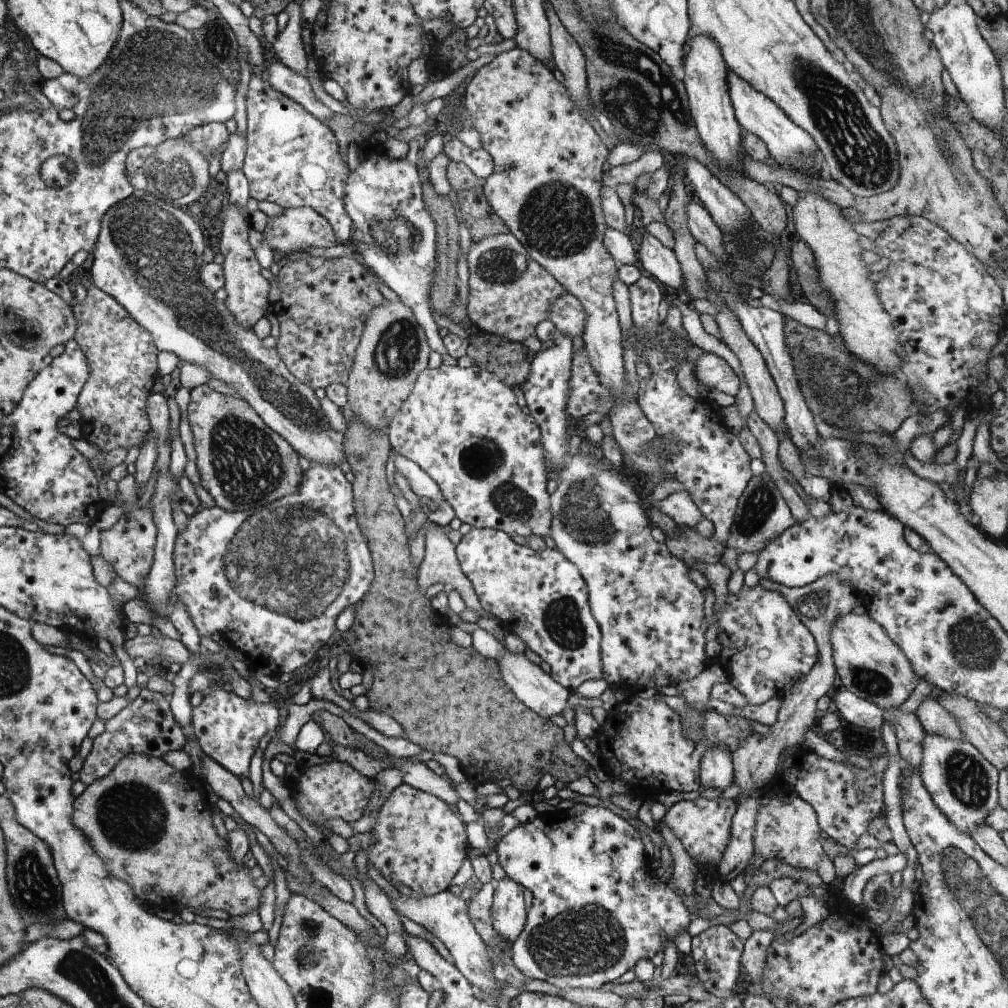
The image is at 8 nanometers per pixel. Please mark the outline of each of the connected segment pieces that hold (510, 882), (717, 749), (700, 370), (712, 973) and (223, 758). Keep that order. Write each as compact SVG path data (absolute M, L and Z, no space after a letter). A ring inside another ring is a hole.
M508 876L496 883L491 908L491 925L502 938L512 944L528 920L524 901L525 886Z
M722 744L710 747L704 752L701 764L702 788L724 792L732 784L732 760Z
M703 351L702 355L695 360L693 372L696 380L705 386L708 392L718 390L734 397L740 392L741 379L721 355Z
M726 925L710 926L707 930L692 937L691 955L696 964L694 976L704 985L708 993L717 997L732 997L734 987L742 968L742 953L744 940L740 939Z
M218 690L210 693L203 698L202 704L192 709L193 732L199 742L201 749L217 763L220 763L226 770L229 770L239 779L249 776L250 759L254 754L261 738L270 731L278 729L278 707L274 703L262 704L247 702L246 699L240 698L234 692Z

